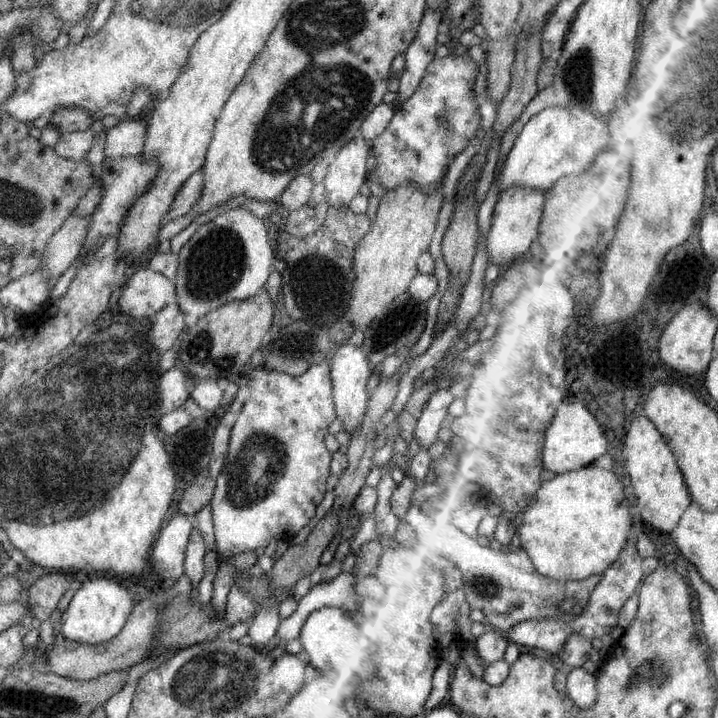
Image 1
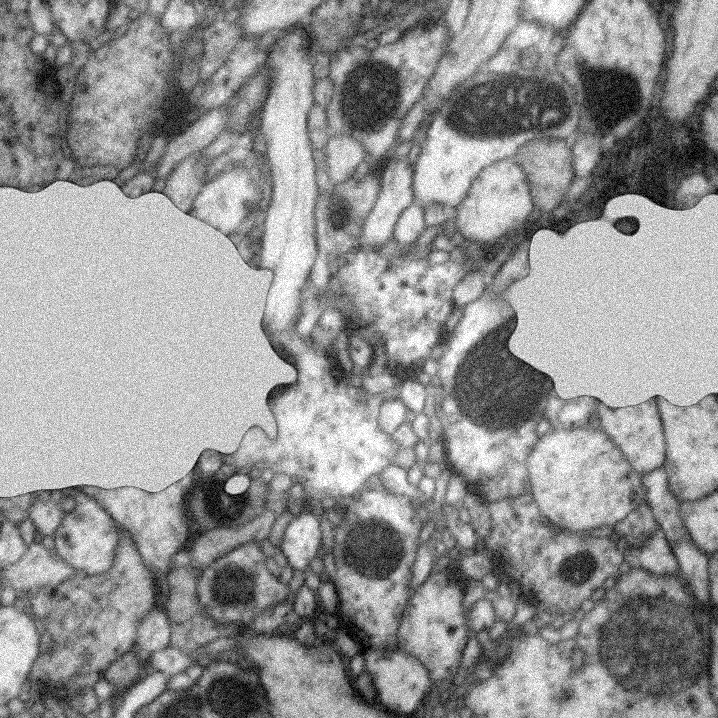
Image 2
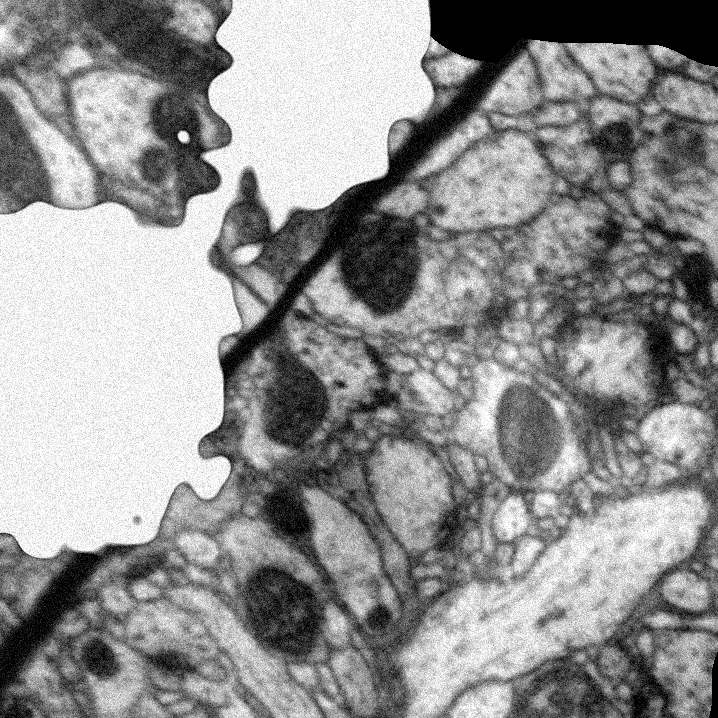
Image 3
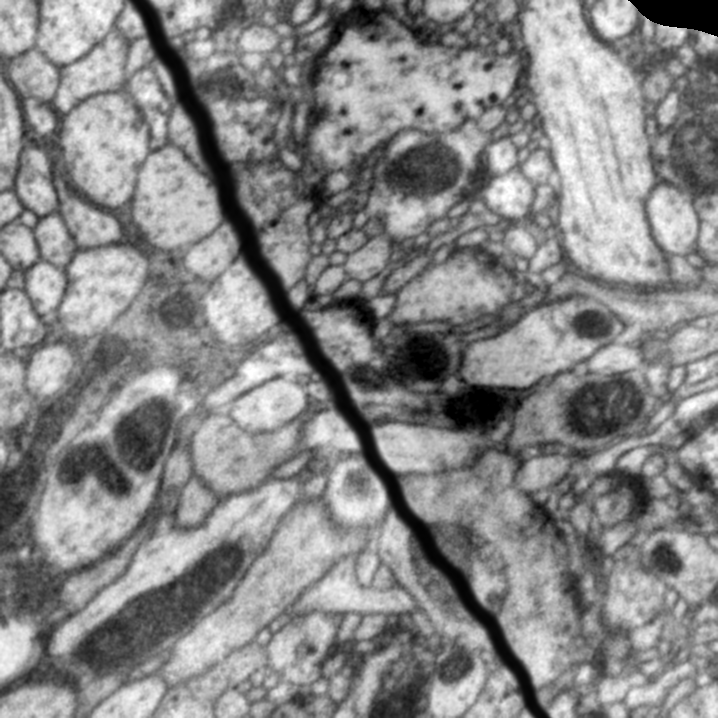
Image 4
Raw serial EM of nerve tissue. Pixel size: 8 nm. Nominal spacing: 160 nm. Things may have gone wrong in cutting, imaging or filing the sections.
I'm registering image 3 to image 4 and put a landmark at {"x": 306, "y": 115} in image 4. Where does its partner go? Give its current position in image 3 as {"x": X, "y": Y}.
{"x": 562, "y": 309}

